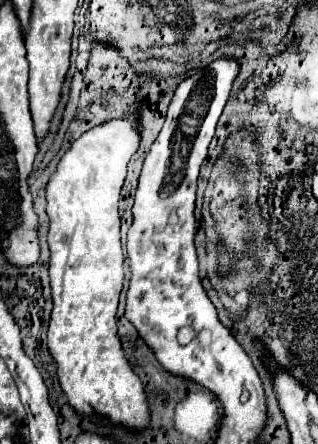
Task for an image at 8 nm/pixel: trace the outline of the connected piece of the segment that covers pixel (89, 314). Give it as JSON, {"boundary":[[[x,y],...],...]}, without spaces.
{"boundary":[[[136,96],[120,118],[102,122],[74,140],[46,186],[54,300],[48,348],[58,364],[60,386],[70,406],[80,414],[98,412],[128,428],[148,424],[148,404],[144,386],[124,360],[116,334],[116,308],[124,282],[118,200],[128,160],[140,146],[140,110],[144,104],[146,98]]]}

